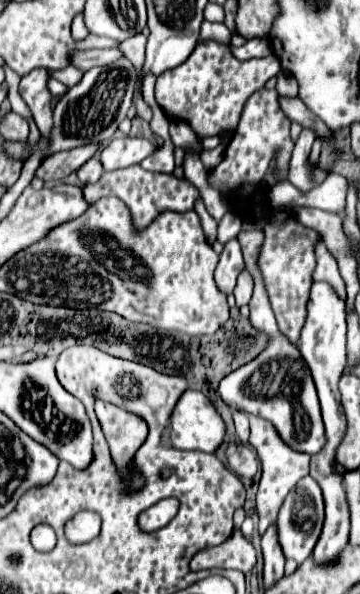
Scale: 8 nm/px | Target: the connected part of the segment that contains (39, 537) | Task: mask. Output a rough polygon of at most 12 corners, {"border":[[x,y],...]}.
{"border":[[49,525],[31,531],[31,543],[37,551],[51,551],[57,543]]}

